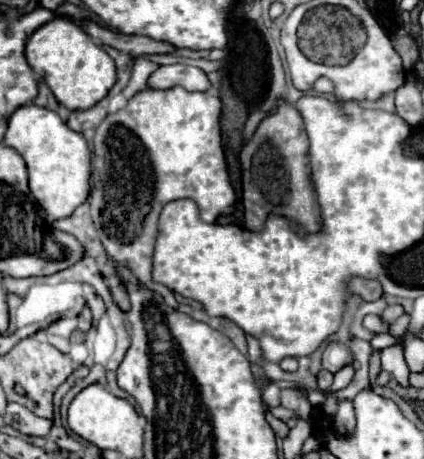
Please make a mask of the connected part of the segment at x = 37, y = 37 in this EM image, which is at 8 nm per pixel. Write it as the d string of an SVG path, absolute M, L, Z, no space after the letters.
M58 16L30 36L26 42L26 60L30 68L50 86L56 100L68 110L92 108L116 82L114 60L100 46L96 46L70 16Z

